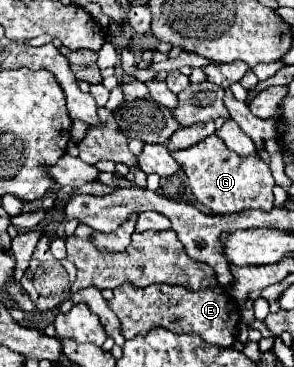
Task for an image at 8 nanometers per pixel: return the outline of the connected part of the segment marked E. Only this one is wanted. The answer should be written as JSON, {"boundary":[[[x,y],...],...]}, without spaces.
{"boundary":[[[125,284],[115,288],[115,296],[109,300],[109,308],[117,314],[121,322],[121,334],[129,340],[133,336],[145,336],[153,328],[165,328],[173,334],[195,334],[209,344],[233,346],[237,340],[237,324],[241,322],[241,312],[237,302],[227,294],[227,290],[197,290],[191,292],[185,286],[151,284],[145,288]]]}

